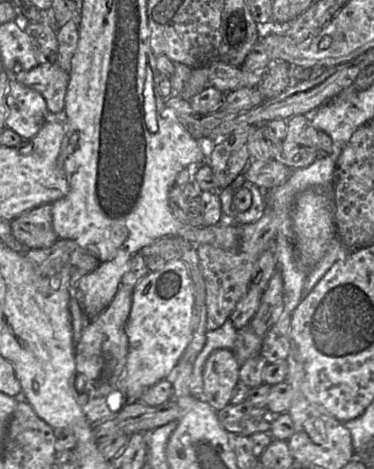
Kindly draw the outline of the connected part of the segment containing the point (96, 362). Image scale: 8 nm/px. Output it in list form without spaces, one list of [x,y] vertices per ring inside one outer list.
[[[122,283],[109,306],[83,329],[75,350],[74,388],[87,420],[97,425],[112,419],[129,402],[125,387],[129,341],[125,325],[132,306],[133,288]]]

